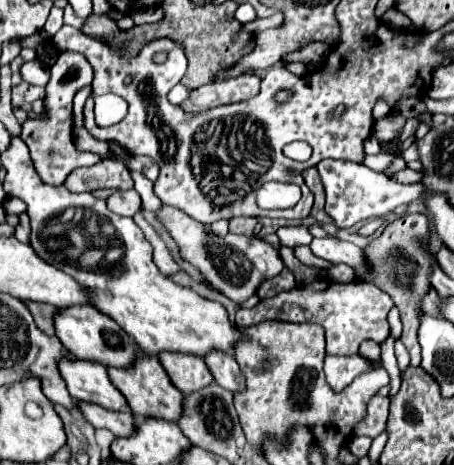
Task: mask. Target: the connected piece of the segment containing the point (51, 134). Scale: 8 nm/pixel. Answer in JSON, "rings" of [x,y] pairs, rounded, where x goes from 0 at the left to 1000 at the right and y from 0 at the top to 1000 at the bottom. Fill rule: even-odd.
{"rings":[[[139,112],[126,120],[121,138],[108,146],[112,151],[112,168],[99,185],[99,215],[95,215],[95,249],[90,254],[64,254],[46,267],[46,297],[51,305],[64,314],[73,353],[81,361],[81,374],[90,378],[95,391],[108,391],[117,400],[134,400],[148,383],[148,374],[165,361],[178,357],[205,357],[214,353],[222,340],[205,327],[183,327],[170,323],[165,305],[161,305],[161,206],[183,189],[200,181],[205,168],[205,151],[200,138],[192,133],[192,125],[183,125],[183,116],[174,112]]]}

